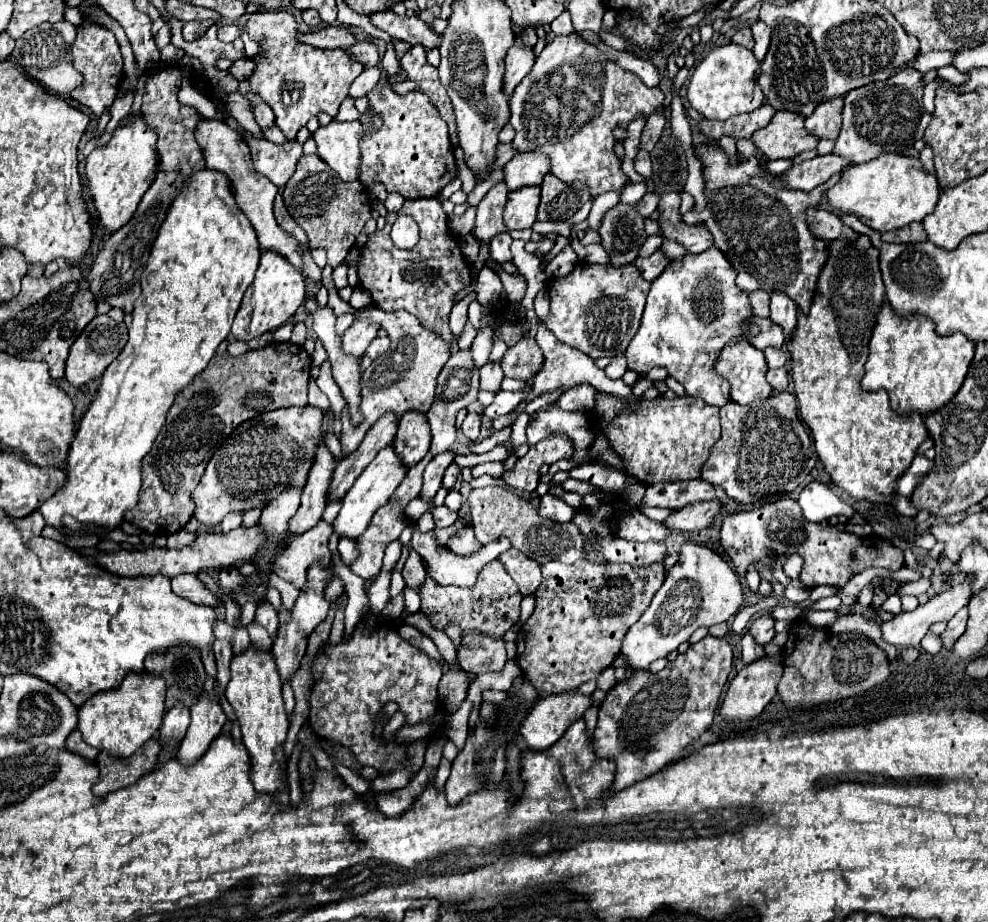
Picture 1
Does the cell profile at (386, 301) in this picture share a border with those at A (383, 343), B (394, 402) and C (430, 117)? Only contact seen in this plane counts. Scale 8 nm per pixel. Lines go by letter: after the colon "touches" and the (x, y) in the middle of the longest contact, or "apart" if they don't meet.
A: apart
B: touches (417, 318)
C: touches (420, 198)

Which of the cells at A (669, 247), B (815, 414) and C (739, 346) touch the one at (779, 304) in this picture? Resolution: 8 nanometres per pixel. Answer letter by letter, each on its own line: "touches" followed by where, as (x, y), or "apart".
A: apart
B: touches (795, 327)
C: apart

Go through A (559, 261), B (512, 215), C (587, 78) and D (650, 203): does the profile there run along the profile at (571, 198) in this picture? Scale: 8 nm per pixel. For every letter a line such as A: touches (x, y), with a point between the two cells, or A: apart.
A: apart
B: touches (539, 202)
C: touches (572, 182)
D: apart

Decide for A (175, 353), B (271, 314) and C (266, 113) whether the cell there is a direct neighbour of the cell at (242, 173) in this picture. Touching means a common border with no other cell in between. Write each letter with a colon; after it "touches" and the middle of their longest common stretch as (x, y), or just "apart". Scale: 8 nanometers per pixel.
A: touches (237, 204)
B: touches (285, 258)
C: apart

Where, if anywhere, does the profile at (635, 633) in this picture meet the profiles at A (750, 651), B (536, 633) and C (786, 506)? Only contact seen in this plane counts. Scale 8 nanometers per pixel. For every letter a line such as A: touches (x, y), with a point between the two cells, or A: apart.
A: apart
B: touches (641, 615)
C: touches (733, 569)

